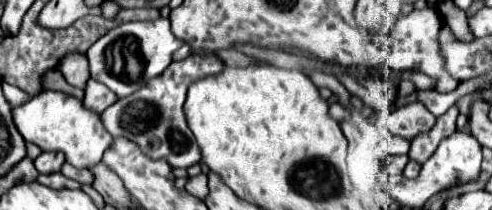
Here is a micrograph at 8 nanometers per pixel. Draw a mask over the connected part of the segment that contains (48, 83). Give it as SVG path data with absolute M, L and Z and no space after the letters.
M51 69L51 71L45 71L45 73L43 73L43 77L41 77L41 87L43 87L43 91L55 89L55 91L65 91L65 93L77 97L77 99L83 99L83 89L77 89L77 87L69 85L69 83L65 81L65 77L63 77L57 69Z

